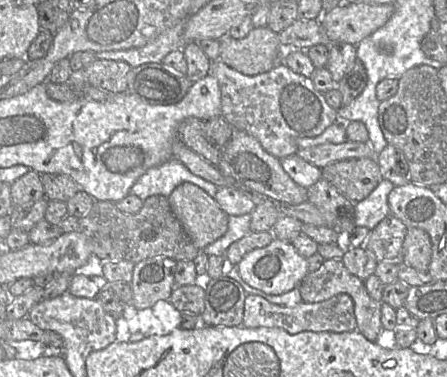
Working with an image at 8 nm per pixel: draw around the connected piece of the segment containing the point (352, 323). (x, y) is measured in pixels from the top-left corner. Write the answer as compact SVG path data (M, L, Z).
M338 294L316 303L301 302L293 307L280 306L257 295L247 295L242 326L247 328L279 327L290 334L302 331L348 332L357 330L353 300L347 294Z

